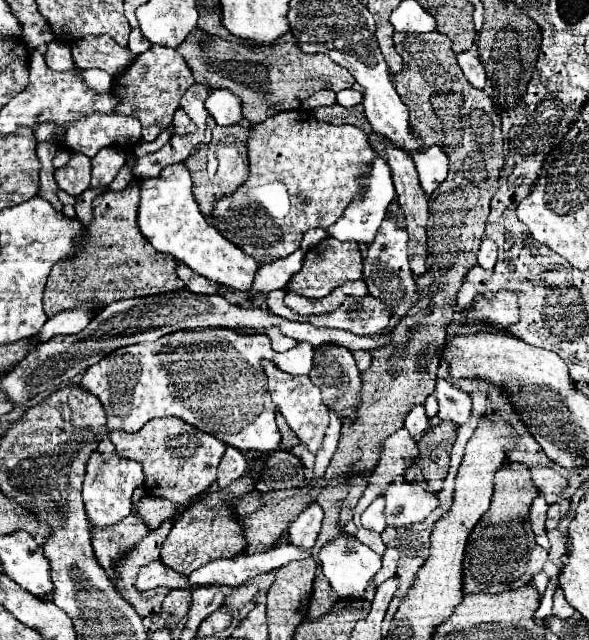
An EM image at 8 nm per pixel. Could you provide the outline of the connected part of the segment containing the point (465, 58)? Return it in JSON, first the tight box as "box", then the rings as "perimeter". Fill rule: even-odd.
{"box":[457,51,487,89],"perimeter":[[[469,51],[457,53],[457,61],[459,61],[459,67],[461,67],[461,71],[465,73],[467,81],[469,81],[473,87],[483,89],[487,75],[485,75],[485,69],[483,69],[481,61],[479,61],[475,55],[471,55]]]}

